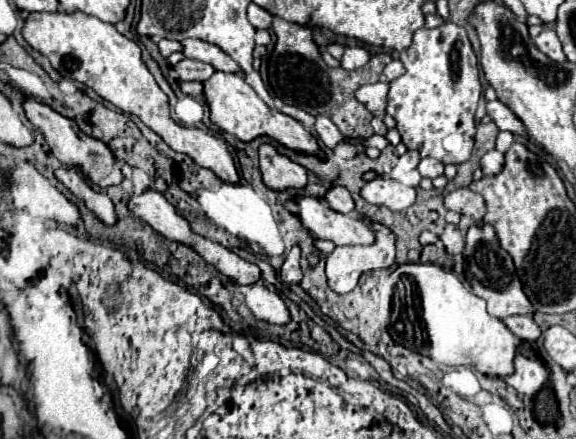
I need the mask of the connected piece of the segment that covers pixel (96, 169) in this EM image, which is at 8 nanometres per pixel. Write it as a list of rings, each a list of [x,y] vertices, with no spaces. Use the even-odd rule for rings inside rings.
[[[27,97],[27,99],[23,101],[23,109],[25,109],[25,113],[27,113],[27,119],[29,119],[35,127],[39,127],[39,129],[43,131],[45,141],[47,141],[49,147],[51,147],[51,153],[53,153],[63,165],[77,165],[87,179],[91,179],[93,183],[97,183],[97,185],[103,187],[103,189],[121,183],[121,179],[123,179],[121,169],[117,167],[117,161],[115,161],[113,153],[109,151],[109,147],[107,147],[103,141],[85,135],[85,133],[77,127],[77,123],[75,123],[73,119],[67,119],[67,117],[59,115],[59,113],[53,111],[49,105],[39,103],[39,101],[31,99],[31,97]]]

